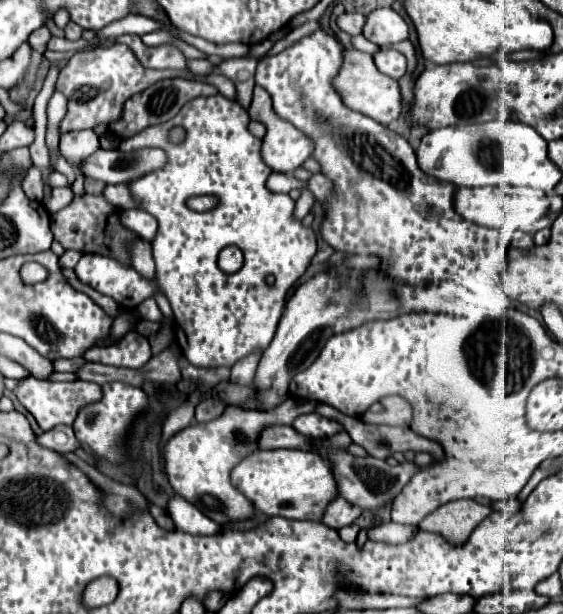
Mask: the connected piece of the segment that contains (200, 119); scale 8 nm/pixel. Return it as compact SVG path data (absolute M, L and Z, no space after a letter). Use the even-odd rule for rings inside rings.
M222 95L198 97L198 99L192 99L186 107L182 107L182 111L180 111L174 119L170 119L170 121L166 121L166 123L162 123L162 125L146 127L144 131L140 131L140 135L134 135L134 137L130 137L130 139L124 139L124 141L120 143L120 147L118 147L120 151L134 151L134 149L142 149L142 147L162 147L162 149L168 153L168 163L166 163L162 169L150 173L150 175L144 177L144 179L138 179L138 181L130 183L130 189L132 189L134 197L142 203L142 209L148 211L150 215L154 215L154 217L158 219L158 223L160 223L158 233L156 233L156 239L154 239L154 243L152 243L154 261L156 261L156 281L142 279L142 275L138 275L132 267L122 267L118 261L114 261L114 259L104 259L102 255L84 255L84 257L78 261L76 269L74 269L82 283L94 287L96 291L100 291L100 293L104 293L104 295L110 295L112 299L116 299L116 303L118 303L120 307L136 307L136 305L140 305L144 299L154 297L154 291L162 291L162 293L168 297L170 305L172 305L174 319L176 319L176 315L178 315L178 321L176 321L176 339L178 339L178 345L180 345L180 349L184 351L186 359L188 359L194 367L222 367L222 365L224 365L224 367L232 367L238 359L246 357L250 351L254 351L254 349L262 349L262 351L264 351L264 349L268 347L270 339L272 339L272 333L276 331L276 325L278 325L280 317L282 317L288 289L294 285L296 279L302 277L302 273L304 273L306 267L310 265L310 259L312 259L314 253L316 253L316 235L314 235L314 231L312 231L310 227L302 227L300 221L294 221L294 219L292 219L294 201L290 199L290 195L276 195L276 193L270 193L270 191L266 189L266 179L268 179L268 175L270 175L272 171L270 171L270 167L266 167L264 161L260 159L260 145L262 145L262 141L256 139L256 137L248 131L248 121L250 121L248 111L242 109L242 107L240 107L236 101L232 101L232 99L226 99L226 97L222 97ZM172 127L182 127L182 129L186 131L186 137L184 137L182 143L172 143L172 141L168 139L168 133L170 133ZM194 195L214 195L214 197L218 199L218 207L214 207L214 209L210 209L210 211L204 211L204 213L190 211L190 209L186 207L186 199L188 199L188 197L194 197ZM226 245L238 245L240 251L244 253L244 265L242 265L242 269L236 271L236 273L230 273L230 275L224 273L224 271L218 267L218 263L216 263L218 253L220 253ZM266 275L274 275L274 277L276 277L274 285L270 285L270 287L266 285L266 281L264 281Z

